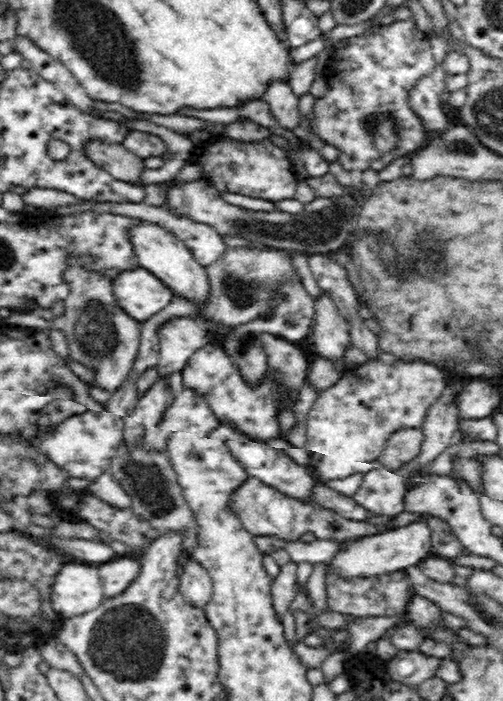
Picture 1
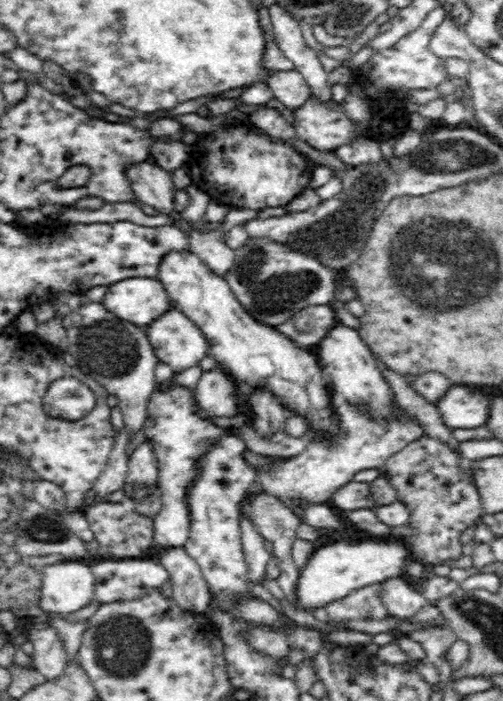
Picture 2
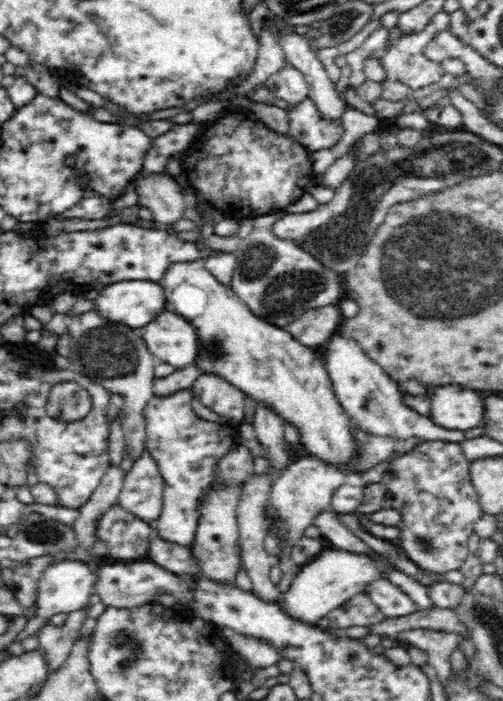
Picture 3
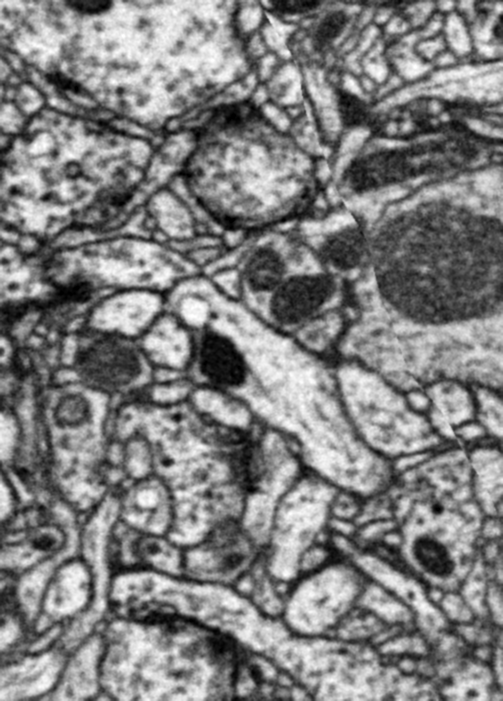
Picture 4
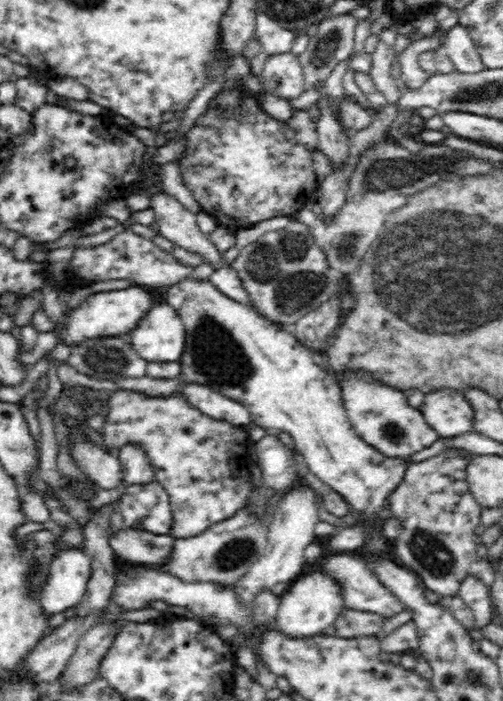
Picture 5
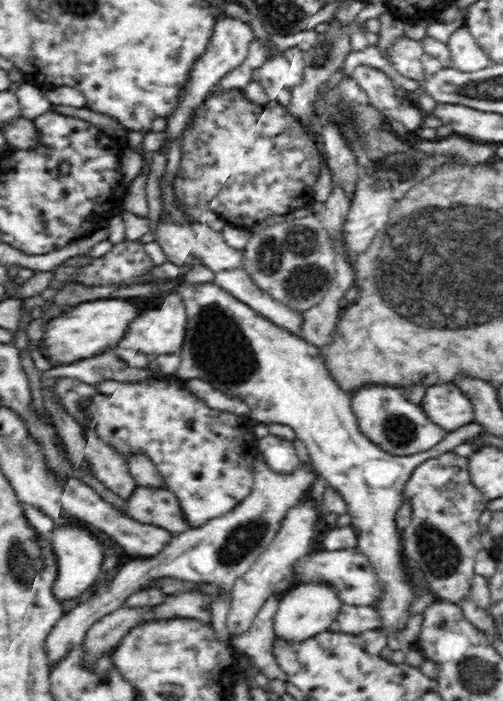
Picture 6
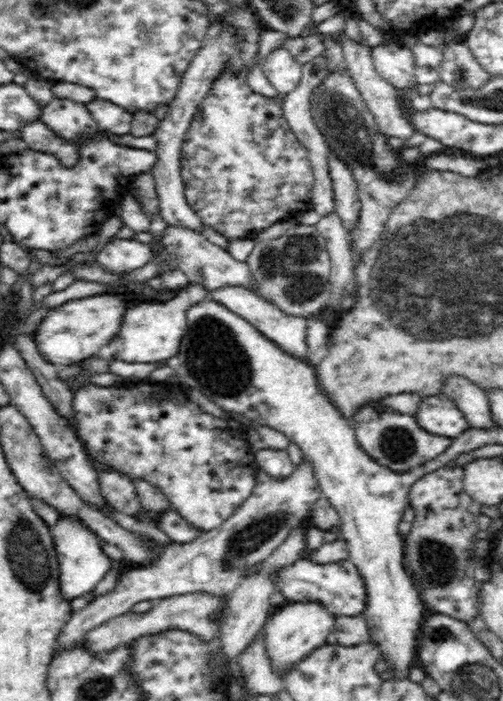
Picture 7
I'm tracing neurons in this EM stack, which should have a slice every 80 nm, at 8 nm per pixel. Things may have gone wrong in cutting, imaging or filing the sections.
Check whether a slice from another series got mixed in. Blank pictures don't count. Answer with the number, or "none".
none

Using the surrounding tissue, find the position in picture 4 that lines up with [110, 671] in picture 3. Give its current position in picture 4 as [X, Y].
[114, 678]

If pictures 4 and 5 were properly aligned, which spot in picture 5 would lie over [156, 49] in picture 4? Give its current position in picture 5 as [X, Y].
[152, 42]

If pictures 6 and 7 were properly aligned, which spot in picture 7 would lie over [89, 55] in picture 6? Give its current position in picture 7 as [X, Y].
[92, 47]

